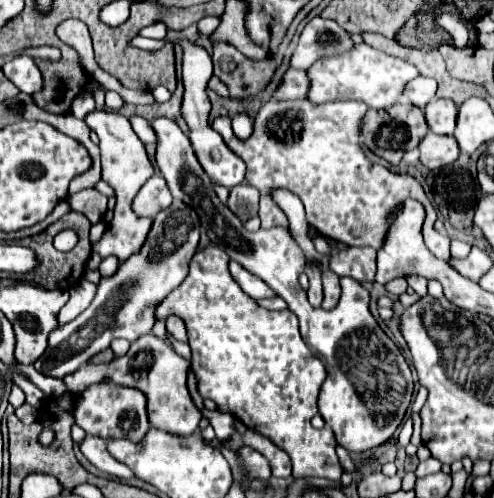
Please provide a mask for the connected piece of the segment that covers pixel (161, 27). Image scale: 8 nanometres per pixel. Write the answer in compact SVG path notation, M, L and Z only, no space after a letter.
M154 23L147 27L144 27L139 35L152 38L152 39L163 39L166 36L167 28L163 23Z

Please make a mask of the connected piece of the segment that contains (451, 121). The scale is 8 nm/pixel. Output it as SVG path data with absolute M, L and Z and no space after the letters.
M434 99L424 109L430 131L438 135L452 135L456 127L458 105L452 99Z

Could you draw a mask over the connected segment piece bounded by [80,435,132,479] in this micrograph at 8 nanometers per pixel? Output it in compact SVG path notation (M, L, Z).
M86 435L84 441L80 443L80 451L82 451L82 455L84 455L94 467L98 467L102 473L108 473L108 475L118 477L118 479L132 479L130 469L124 467L124 465L120 465L120 461L116 461L116 459L110 457L104 439Z

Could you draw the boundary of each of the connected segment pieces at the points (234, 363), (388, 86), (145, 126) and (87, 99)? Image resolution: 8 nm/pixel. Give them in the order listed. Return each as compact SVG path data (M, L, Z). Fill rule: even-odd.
M219 247L198 251L190 273L156 309L156 317L178 315L186 323L192 349L192 371L202 399L212 399L218 411L230 413L248 429L262 433L284 449L294 465L294 477L322 477L340 481L344 469L336 455L330 427L314 429L310 419L318 413L318 391L326 369L304 345L292 311L268 311L248 297L228 271L230 257Z
M364 43L364 45L356 45L348 53L318 59L308 69L308 79L310 79L308 99L316 105L328 103L328 101L354 99L354 101L364 101L368 107L374 107L374 109L386 109L402 97L404 85L418 75L420 75L418 69L408 61L390 57Z
M132 115L130 117L130 123L132 123L132 129L134 133L144 141L144 143L156 143L156 131L152 129L150 121L140 117L140 115Z
M89 92L80 94L73 101L71 106L71 113L76 118L83 119L89 112L96 108L95 100Z

